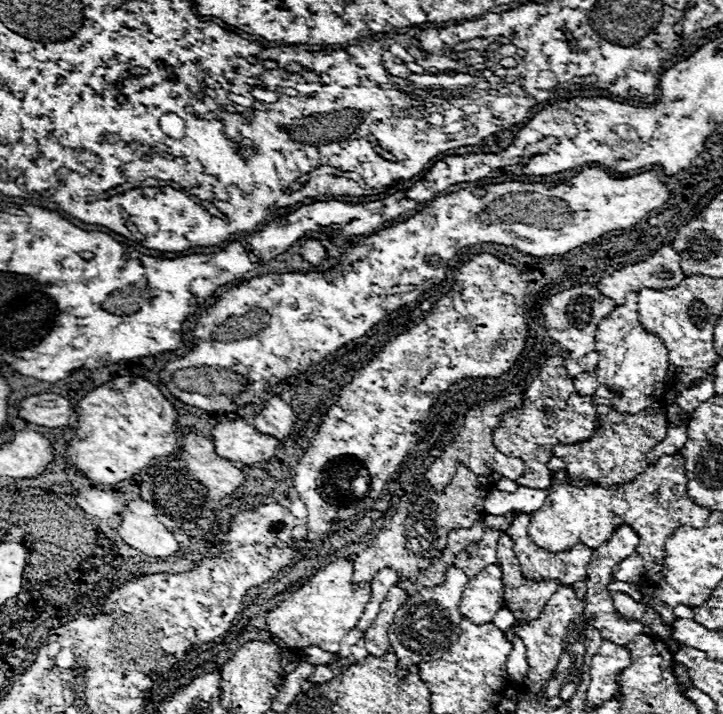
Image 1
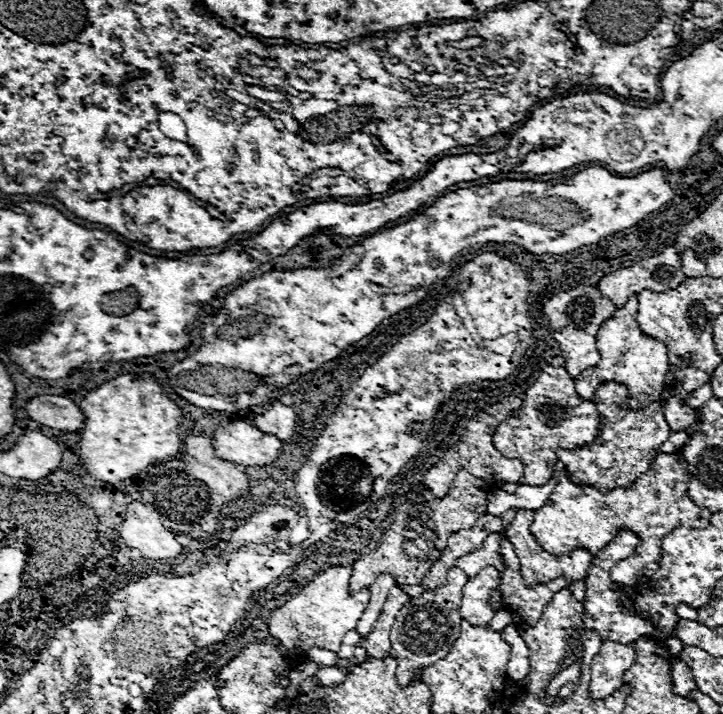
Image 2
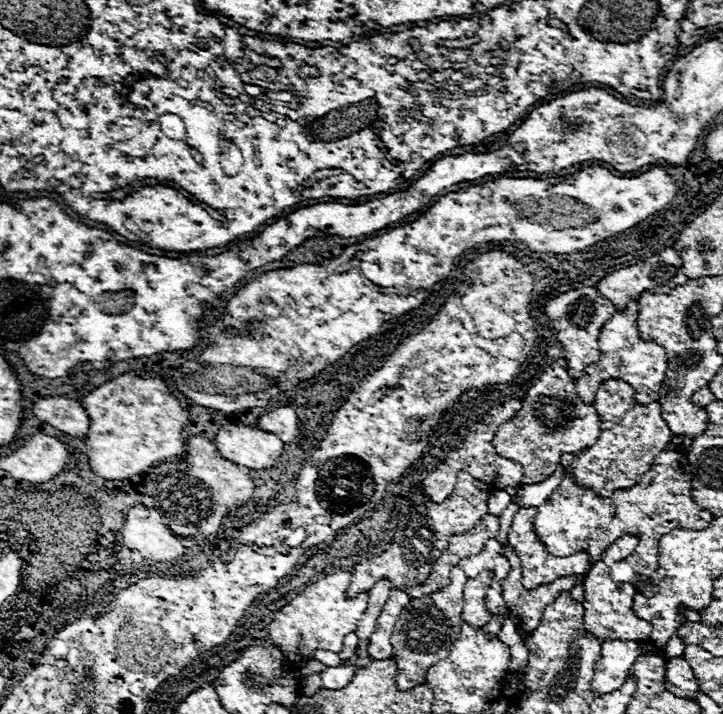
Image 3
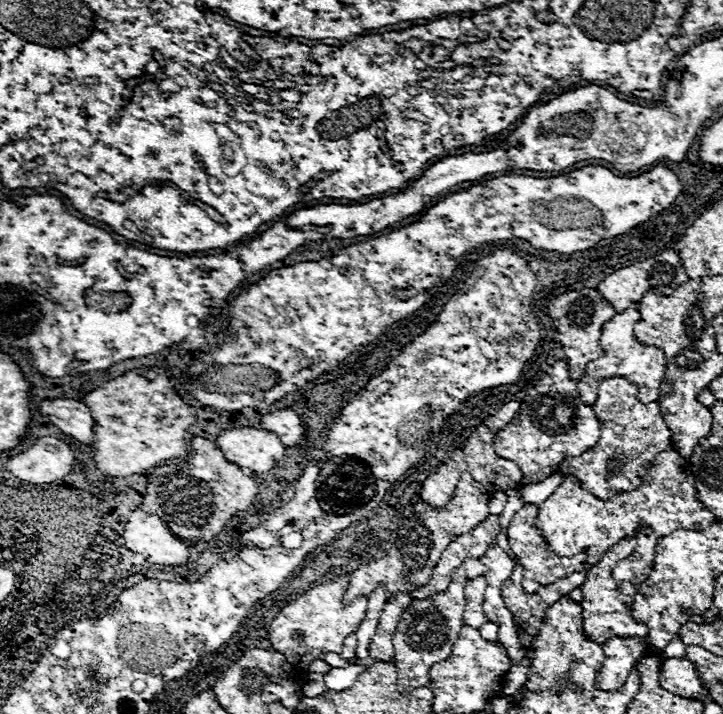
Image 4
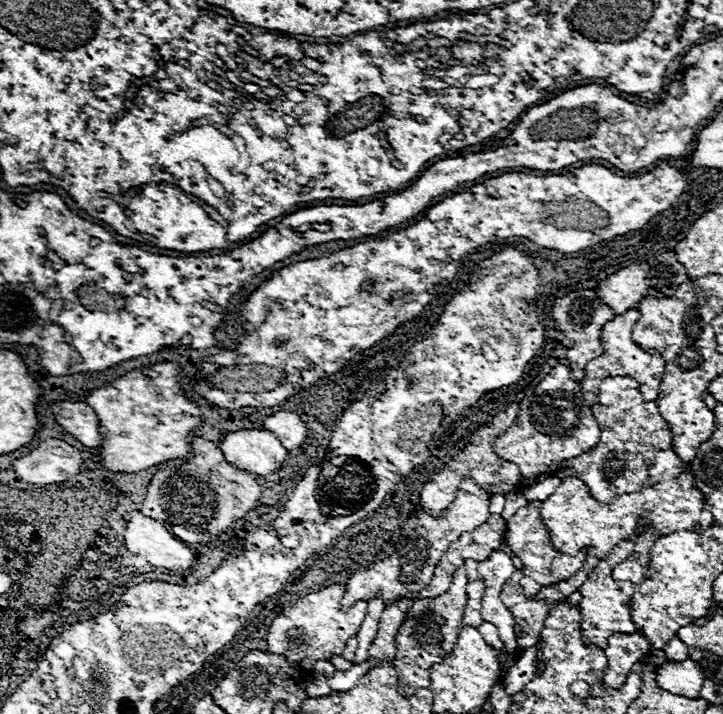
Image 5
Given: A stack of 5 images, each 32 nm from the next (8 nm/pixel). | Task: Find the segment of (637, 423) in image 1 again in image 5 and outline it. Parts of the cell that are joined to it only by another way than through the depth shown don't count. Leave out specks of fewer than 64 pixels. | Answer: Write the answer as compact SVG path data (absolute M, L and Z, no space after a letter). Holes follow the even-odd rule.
M616 376L606 378L600 384L598 404L592 408L592 412L600 426L600 442L586 454L560 462L556 476L580 478L588 486L590 494L600 502L610 502L626 492L638 492L648 478L648 470L652 468L656 454L672 448L672 432L662 418L658 404L642 400L636 380Z

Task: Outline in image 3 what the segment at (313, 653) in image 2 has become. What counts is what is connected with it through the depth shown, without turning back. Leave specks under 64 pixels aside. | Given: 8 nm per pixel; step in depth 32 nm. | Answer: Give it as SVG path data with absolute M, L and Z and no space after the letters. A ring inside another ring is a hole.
M315 650L312 653L312 659L317 660L325 664L326 666L342 666L343 660L341 660L337 653L326 650Z

